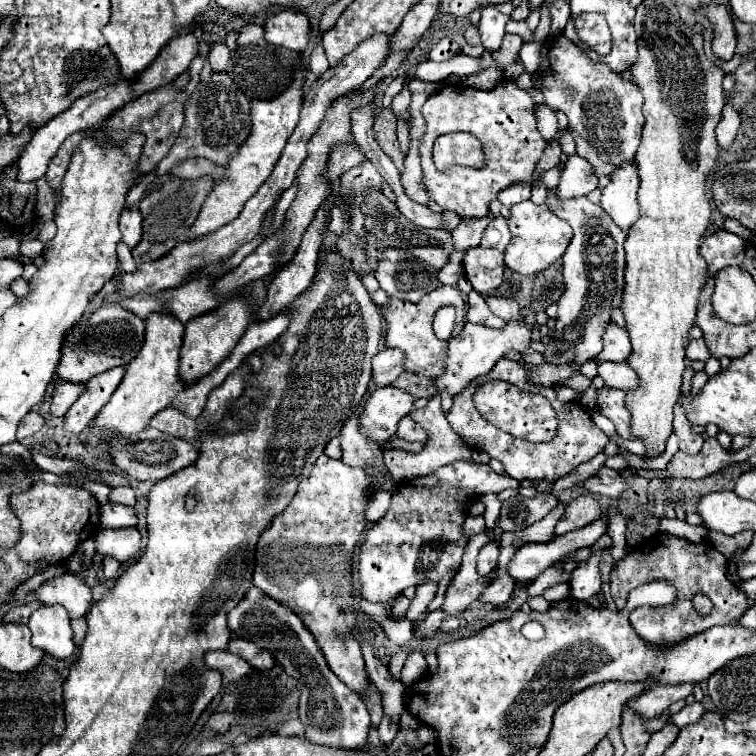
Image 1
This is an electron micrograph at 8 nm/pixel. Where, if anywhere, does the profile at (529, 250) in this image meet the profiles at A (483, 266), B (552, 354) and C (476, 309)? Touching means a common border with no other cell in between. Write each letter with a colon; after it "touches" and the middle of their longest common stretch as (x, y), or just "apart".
A: touches (503, 258)
B: touches (568, 225)
C: apart

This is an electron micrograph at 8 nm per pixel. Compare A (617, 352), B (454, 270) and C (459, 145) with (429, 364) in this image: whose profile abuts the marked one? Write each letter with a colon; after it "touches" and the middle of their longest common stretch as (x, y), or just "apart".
A: apart
B: touches (449, 285)
C: apart

